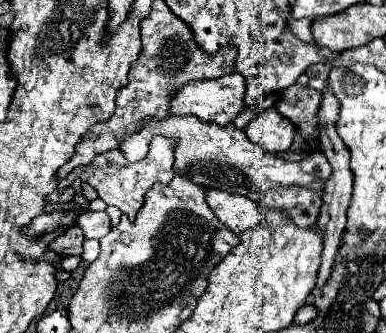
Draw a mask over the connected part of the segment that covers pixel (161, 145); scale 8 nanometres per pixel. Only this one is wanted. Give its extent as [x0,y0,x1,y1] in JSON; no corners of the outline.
[60,136,176,218]

